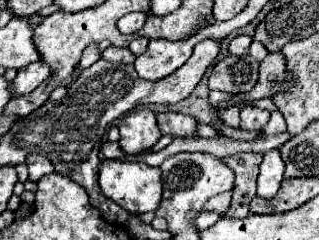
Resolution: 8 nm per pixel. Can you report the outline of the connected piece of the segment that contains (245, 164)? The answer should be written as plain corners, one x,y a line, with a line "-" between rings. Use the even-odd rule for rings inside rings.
236,153
224,159
224,163
234,171
236,183
232,189
232,201
226,211
226,217
248,215
248,203
256,195
258,165
262,161
262,153

